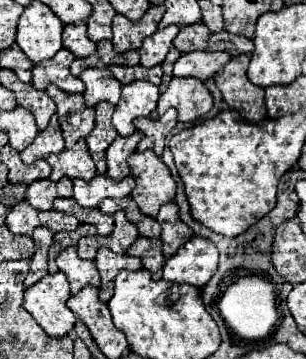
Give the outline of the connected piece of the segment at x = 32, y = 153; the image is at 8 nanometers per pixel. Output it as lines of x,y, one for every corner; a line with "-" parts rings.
52,116
48,128
38,132
34,142
26,150
20,152
20,158
22,158
24,164
32,164
38,158
46,158
46,156
58,154
62,150
64,150
64,138
62,138
62,132
60,132
56,116

